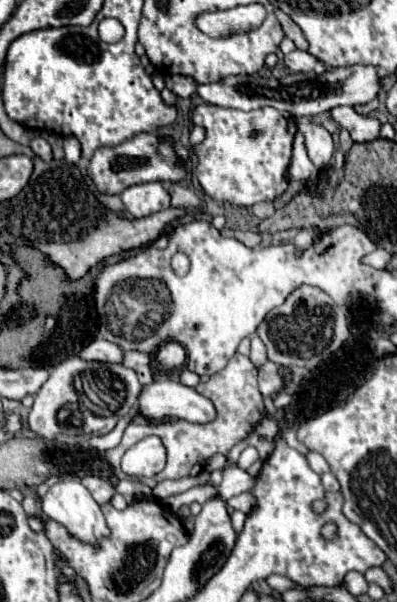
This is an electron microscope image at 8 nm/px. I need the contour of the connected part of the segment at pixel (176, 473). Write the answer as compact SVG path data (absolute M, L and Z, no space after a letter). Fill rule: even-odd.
M235 353L229 359L229 363L227 363L227 367L223 371L211 375L207 383L199 385L199 393L209 397L215 403L215 409L217 409L217 417L209 425L193 425L189 421L180 419L167 420L161 423L131 421L127 425L121 443L117 447L105 451L105 459L113 467L113 471L115 471L115 475L119 479L129 479L119 467L119 461L121 461L123 453L131 445L135 445L137 441L141 441L141 439L145 439L149 435L159 435L163 439L165 449L167 449L167 465L155 477L155 481L159 483L163 479L189 477L195 467L203 467L205 461L209 457L213 457L215 453L227 455L233 449L233 445L237 445L241 439L245 439L257 427L257 423L263 419L263 399L261 399L261 393L257 389L257 367L249 361L249 357L243 357L241 353Z

